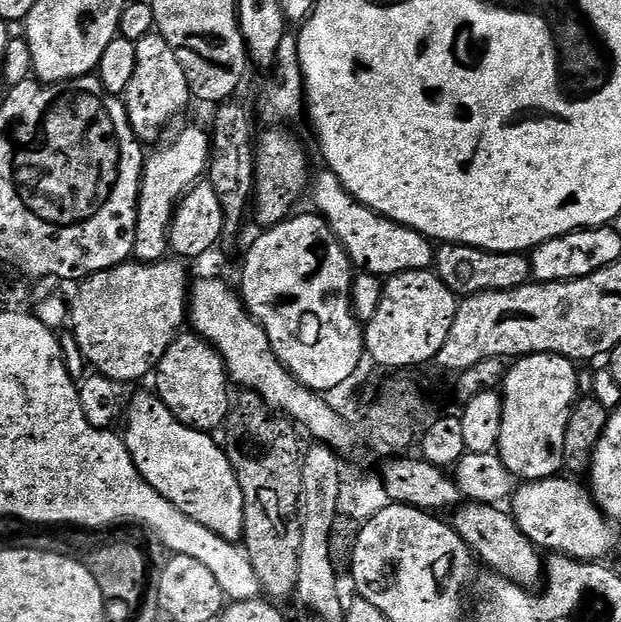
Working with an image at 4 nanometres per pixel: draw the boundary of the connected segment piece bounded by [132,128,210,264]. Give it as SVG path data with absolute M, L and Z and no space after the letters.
M184 128L165 148L157 147L156 153L144 162L144 177L140 179L140 201L136 211L134 230L134 250L132 256L139 263L153 264L169 255L168 227L172 225L172 215L176 205L195 184L201 183L208 171L210 159L210 136L200 128Z

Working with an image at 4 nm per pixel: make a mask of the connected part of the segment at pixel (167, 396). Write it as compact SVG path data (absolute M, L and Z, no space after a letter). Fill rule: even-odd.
M195 334L177 335L176 340L162 354L160 363L154 369L156 376L155 395L168 407L170 414L191 428L200 432L215 433L223 425L228 416L230 403L230 381L224 368L224 359L216 349Z

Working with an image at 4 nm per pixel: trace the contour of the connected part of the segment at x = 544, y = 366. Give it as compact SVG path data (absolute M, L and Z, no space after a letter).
M522 356L504 373L502 430L498 455L517 481L549 480L564 468L563 442L572 407L578 400L578 368L564 356Z

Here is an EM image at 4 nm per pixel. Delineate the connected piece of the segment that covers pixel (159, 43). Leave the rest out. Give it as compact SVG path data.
M151 34L136 42L138 66L134 66L134 78L122 97L124 109L128 111L128 121L141 145L155 145L164 127L187 106L190 101L186 70L176 57L176 49L158 34Z

